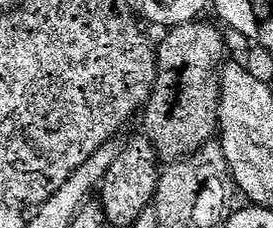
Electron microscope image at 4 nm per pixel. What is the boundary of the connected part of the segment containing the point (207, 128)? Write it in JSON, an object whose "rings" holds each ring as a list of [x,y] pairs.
{"rings":[[[199,20],[169,27],[162,38],[162,43],[157,43],[158,75],[154,81],[154,91],[146,101],[144,113],[141,115],[144,136],[158,153],[159,163],[169,164],[178,162],[195,154],[202,146],[215,141],[218,129],[218,113],[220,112],[220,80],[222,67],[228,61],[226,55],[226,38],[217,30],[219,27],[213,21]]]}

